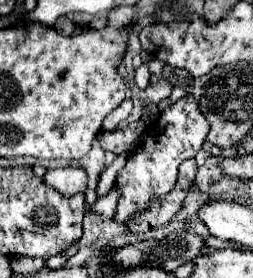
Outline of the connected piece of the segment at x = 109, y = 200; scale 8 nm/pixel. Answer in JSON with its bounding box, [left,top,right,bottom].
[93,184,119,216]

